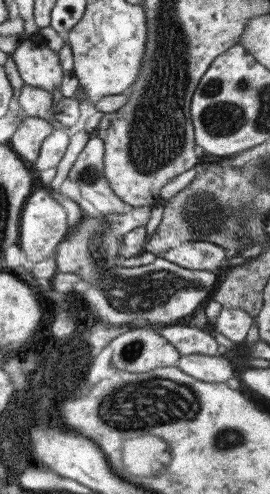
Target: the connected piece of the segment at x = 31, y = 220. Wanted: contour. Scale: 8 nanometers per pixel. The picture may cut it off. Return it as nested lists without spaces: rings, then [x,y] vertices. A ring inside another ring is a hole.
[[[38,186],[23,209],[21,236],[18,244],[25,251],[30,264],[33,265],[56,256],[58,245],[68,235],[67,229],[69,229],[69,223],[67,223],[65,207],[57,199],[51,197],[49,187]]]

